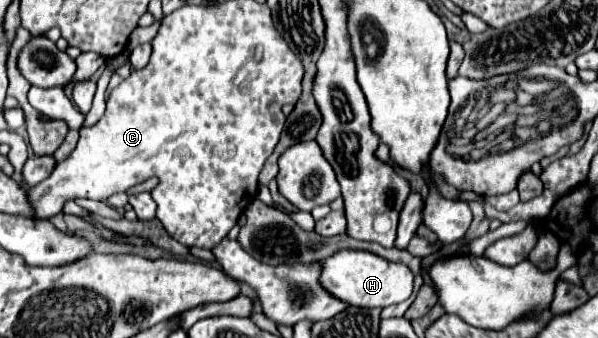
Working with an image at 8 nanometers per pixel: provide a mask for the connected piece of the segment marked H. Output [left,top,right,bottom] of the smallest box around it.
[321,249,413,307]

